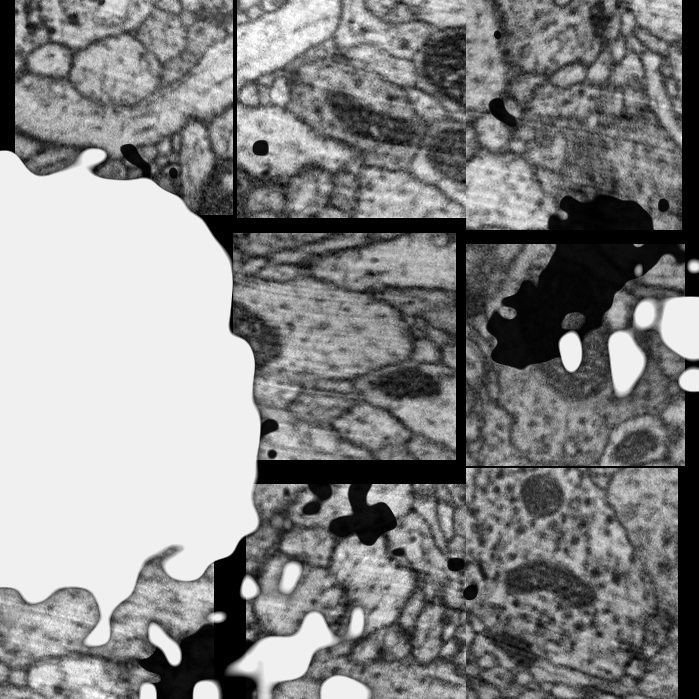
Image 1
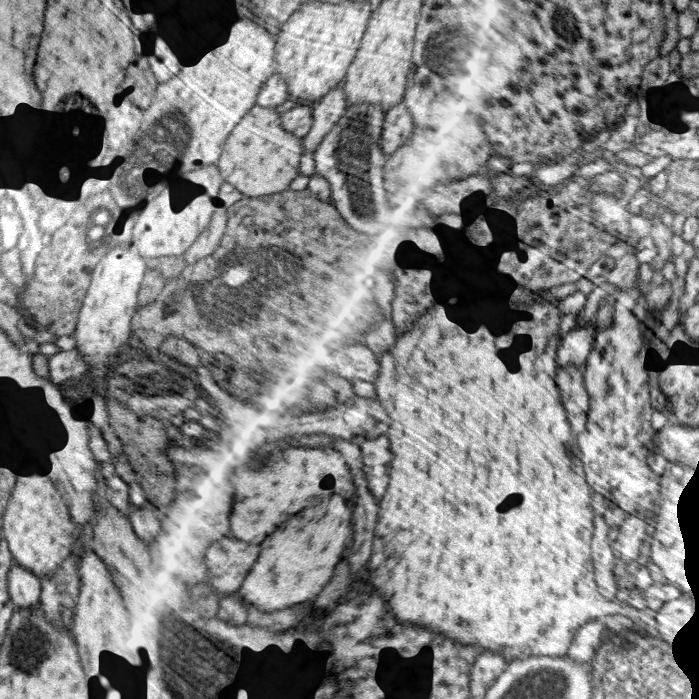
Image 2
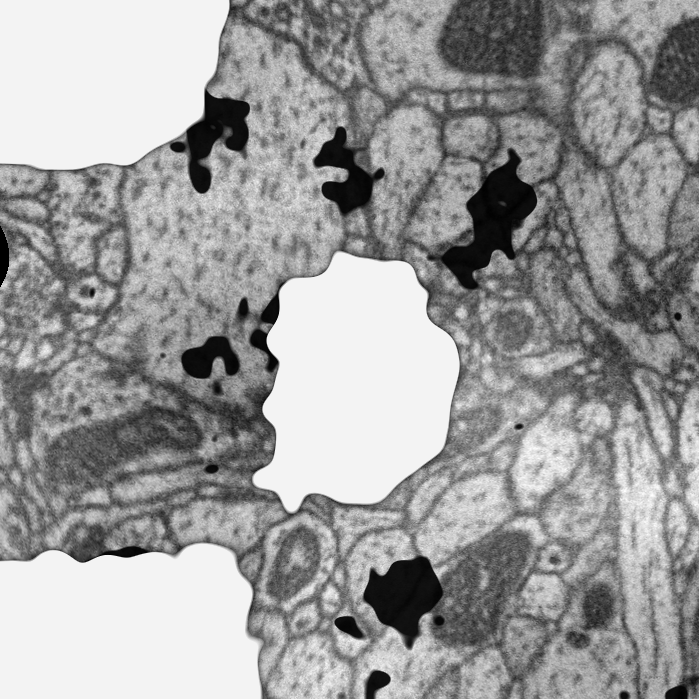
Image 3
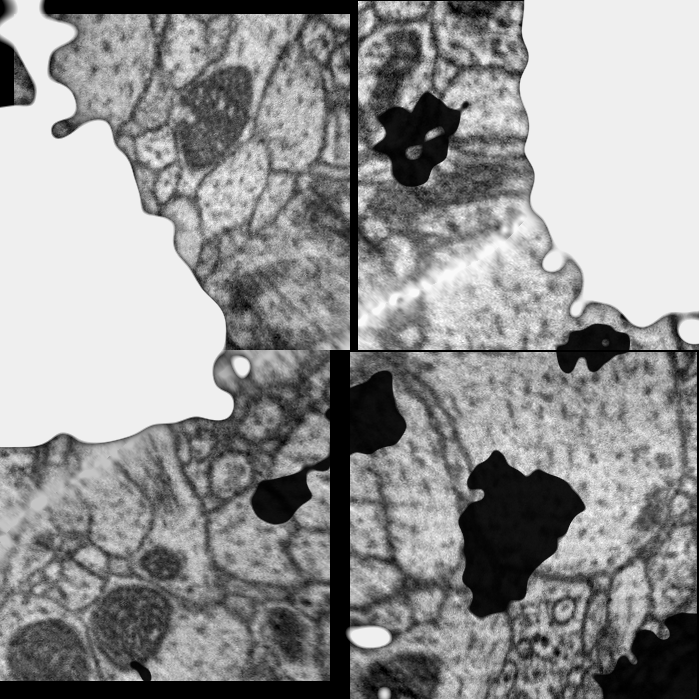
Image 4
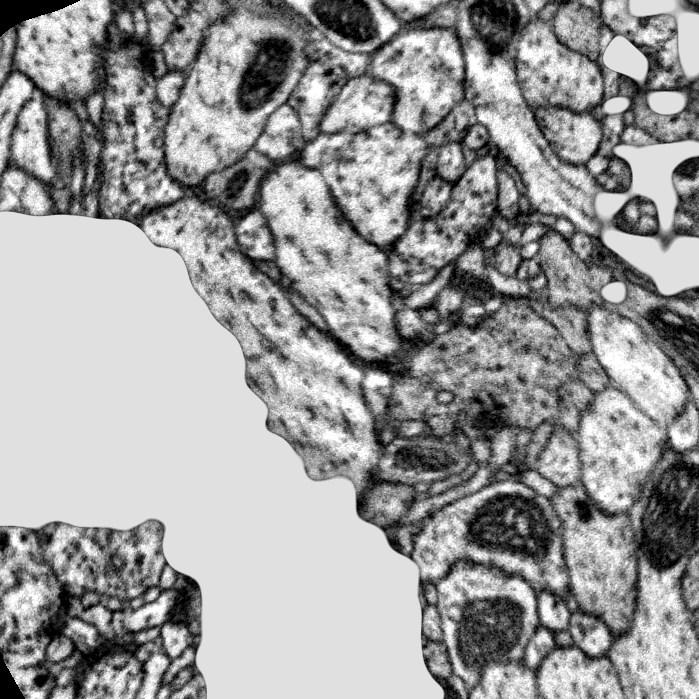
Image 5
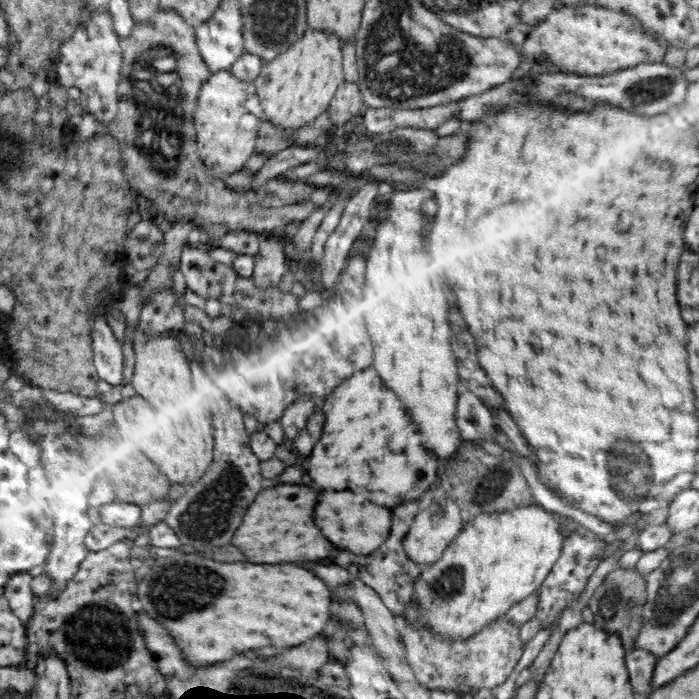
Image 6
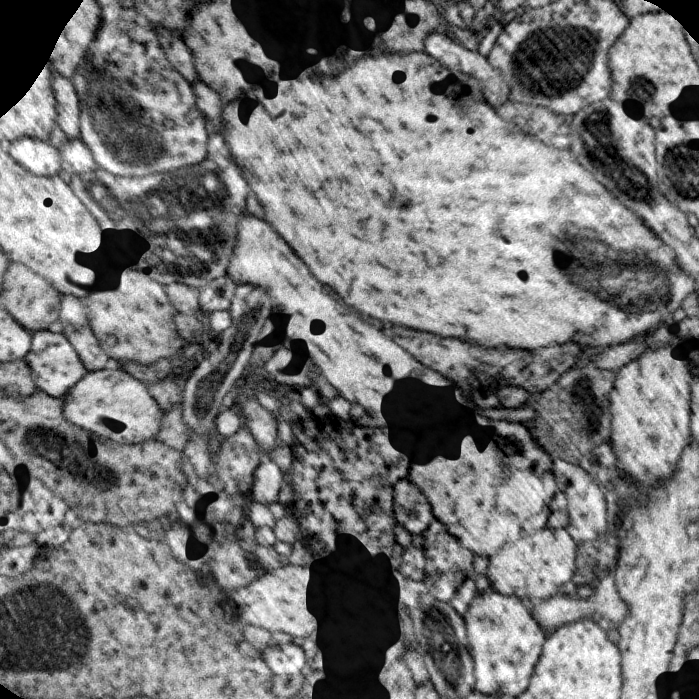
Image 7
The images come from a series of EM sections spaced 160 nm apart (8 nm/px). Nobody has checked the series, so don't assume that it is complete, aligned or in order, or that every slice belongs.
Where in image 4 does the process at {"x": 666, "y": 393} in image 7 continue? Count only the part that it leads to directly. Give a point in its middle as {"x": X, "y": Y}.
{"x": 426, "y": 697}

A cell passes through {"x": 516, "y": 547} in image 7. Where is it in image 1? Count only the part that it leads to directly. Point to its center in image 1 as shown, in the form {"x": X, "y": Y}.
{"x": 313, "y": 545}

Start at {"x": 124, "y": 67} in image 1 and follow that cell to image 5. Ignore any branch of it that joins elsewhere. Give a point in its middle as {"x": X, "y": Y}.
{"x": 547, "y": 75}

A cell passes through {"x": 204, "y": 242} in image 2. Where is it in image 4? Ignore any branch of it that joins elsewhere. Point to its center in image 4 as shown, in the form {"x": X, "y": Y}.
{"x": 281, "y": 187}

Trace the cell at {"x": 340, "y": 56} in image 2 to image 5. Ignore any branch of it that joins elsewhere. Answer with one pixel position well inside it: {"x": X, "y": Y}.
{"x": 579, "y": 694}

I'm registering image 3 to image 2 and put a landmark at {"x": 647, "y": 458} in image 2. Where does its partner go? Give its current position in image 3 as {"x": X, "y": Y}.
{"x": 51, "y": 198}

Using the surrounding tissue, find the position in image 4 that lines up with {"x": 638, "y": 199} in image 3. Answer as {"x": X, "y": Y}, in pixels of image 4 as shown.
{"x": 123, "y": 512}

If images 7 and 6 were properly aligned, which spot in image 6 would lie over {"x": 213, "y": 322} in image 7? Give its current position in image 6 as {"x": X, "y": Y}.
{"x": 343, "y": 125}

